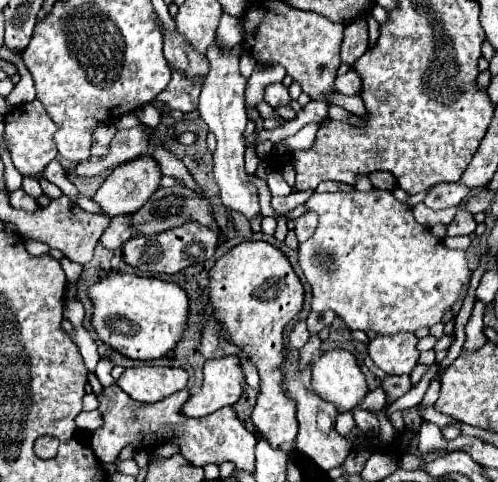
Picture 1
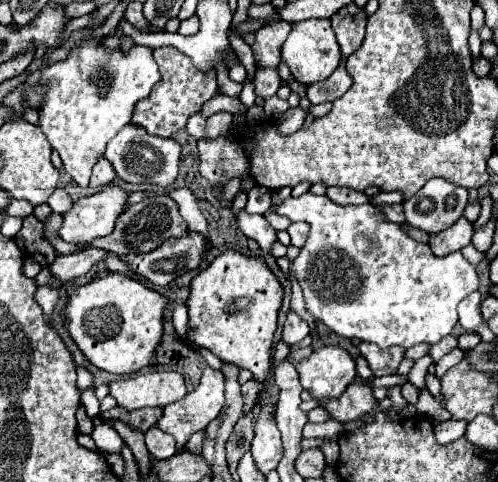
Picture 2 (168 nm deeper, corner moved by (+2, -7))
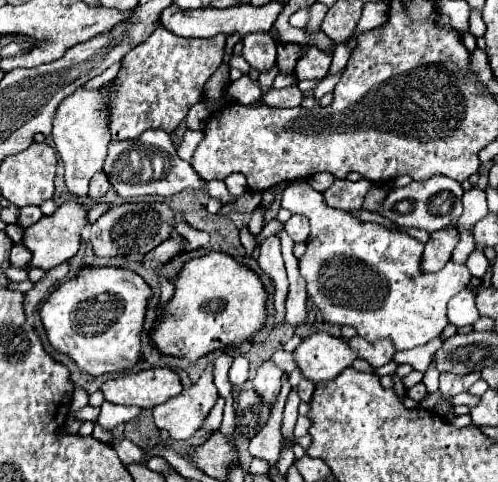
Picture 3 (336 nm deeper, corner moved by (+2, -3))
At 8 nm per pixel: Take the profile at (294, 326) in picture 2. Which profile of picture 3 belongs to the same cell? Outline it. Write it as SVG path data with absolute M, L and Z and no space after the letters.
M284 230L278 232L276 236L280 238L282 258L290 282L290 292L286 300L286 322L290 322L292 326L300 326L304 324L306 318L306 282L298 272L298 258L292 254L292 246L294 246L292 238Z

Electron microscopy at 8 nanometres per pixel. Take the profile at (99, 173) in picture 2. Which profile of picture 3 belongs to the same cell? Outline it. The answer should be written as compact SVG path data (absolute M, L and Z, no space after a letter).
M98 172L98 174L90 180L90 192L88 192L88 196L90 196L92 200L100 200L108 190L110 190L110 182L108 182L106 174L104 174L104 172Z

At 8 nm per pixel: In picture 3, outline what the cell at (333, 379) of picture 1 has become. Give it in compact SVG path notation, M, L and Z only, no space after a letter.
M314 332L294 350L296 364L304 378L312 382L334 380L344 368L356 360L356 352L346 340L330 336L328 332Z

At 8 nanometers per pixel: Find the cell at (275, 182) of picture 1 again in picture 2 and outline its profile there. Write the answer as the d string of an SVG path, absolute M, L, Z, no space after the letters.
M306 192L300 198L286 198L276 206L276 212L288 216L292 222L304 220L310 224L310 236L298 258L292 262L292 268L304 292L308 314L344 338L374 342L380 348L396 344L410 348L420 342L434 344L448 336L456 326L456 308L460 300L478 290L480 280L476 268L462 256L462 252L434 256L428 244L412 240L404 224L390 222L384 212L370 202L362 206L338 206L328 196L314 196Z

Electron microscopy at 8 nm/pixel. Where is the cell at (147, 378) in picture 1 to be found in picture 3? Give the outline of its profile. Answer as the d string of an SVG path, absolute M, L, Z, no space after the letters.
M150 368L130 372L100 386L104 398L112 404L154 408L182 392L180 378L170 368Z

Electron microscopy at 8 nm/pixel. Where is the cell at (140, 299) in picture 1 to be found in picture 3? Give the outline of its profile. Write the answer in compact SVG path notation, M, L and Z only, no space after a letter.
M84 266L76 278L60 284L48 296L48 300L40 308L40 318L52 348L70 356L82 372L88 372L92 376L114 374L130 370L140 360L140 332L150 296L150 286L132 270Z

